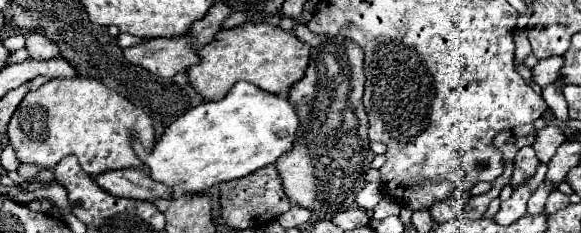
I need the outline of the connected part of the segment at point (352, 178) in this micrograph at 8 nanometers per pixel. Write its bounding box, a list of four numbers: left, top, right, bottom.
[275,24,373,212]

